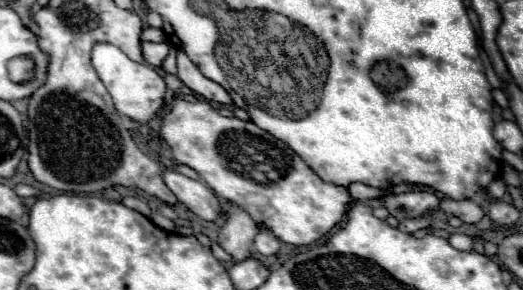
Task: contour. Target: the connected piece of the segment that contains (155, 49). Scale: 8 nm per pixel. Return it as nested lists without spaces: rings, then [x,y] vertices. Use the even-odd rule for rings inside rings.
[[[142,42],[144,60],[146,60],[146,64],[150,64],[154,68],[162,66],[164,58],[168,56],[168,50],[170,50],[170,46],[166,42],[160,42],[160,44],[156,44],[156,42]]]

